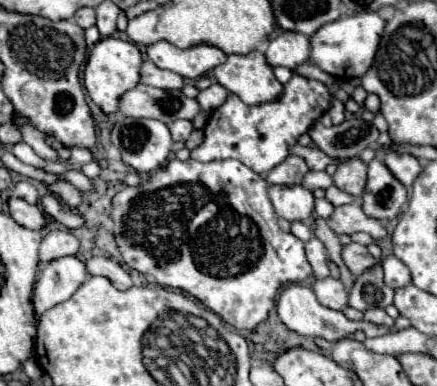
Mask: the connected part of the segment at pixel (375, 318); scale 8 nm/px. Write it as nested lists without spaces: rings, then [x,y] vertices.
[[[370,307],[368,311],[364,311],[364,321],[376,323],[376,325],[384,325],[384,327],[392,327],[394,319],[380,307]]]

